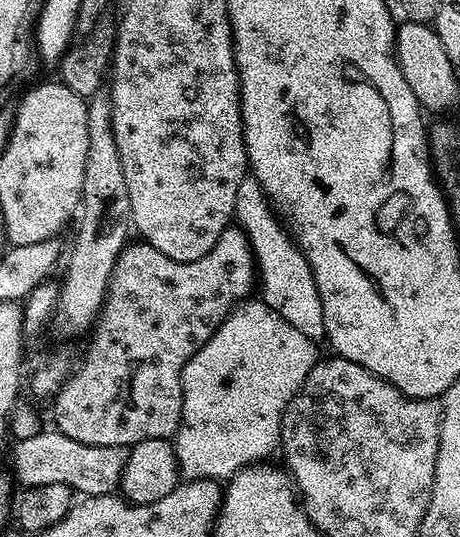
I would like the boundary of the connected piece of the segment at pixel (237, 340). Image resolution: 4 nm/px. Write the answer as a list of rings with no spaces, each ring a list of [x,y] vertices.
[[[248,298],[235,305],[209,342],[205,342],[205,346],[201,346],[183,367],[183,405],[179,428],[173,437],[180,477],[184,481],[223,482],[250,464],[266,461],[270,457],[267,455],[280,447],[283,412],[301,390],[309,370],[313,370],[317,359],[315,348],[316,341],[305,338],[301,330],[289,326],[289,322],[285,322],[285,318],[281,318],[281,314],[274,312],[262,299]]]

